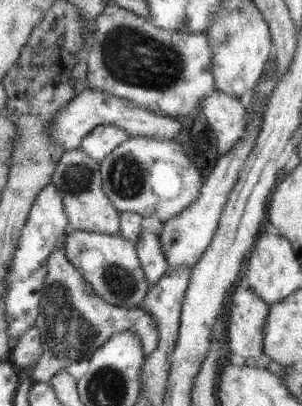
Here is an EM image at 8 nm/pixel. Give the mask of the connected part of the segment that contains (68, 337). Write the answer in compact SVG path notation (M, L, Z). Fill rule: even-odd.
M63 243L50 254L47 264L47 276L40 296L40 313L35 321L43 353L36 365L25 374L33 382L49 382L56 372L66 369L69 362L89 359L96 348L121 331L135 331L146 355L157 348L159 335L153 315L142 307L130 309L106 303L68 261Z

